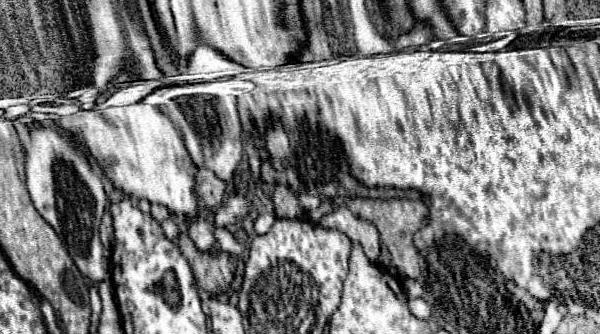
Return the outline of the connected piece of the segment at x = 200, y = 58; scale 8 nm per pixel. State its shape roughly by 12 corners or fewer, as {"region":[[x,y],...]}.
{"region":[[198,38],[184,74],[166,84],[212,82],[250,72]]}

